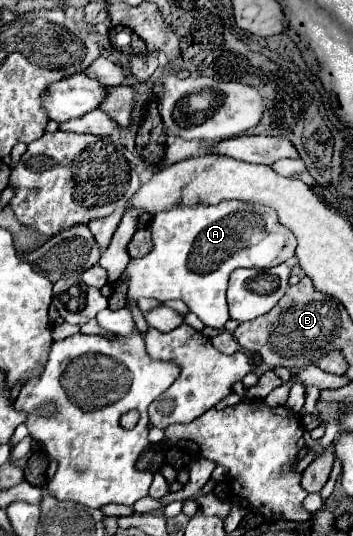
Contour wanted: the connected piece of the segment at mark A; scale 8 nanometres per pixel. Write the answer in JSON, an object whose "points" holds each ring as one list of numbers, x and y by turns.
{"points":[[220,201,216,205,208,205,208,203,196,203,194,207,178,205,172,211,156,213,152,221,152,243,154,243,152,251,140,259,130,259,130,263,120,275,120,279,124,279,128,285,126,307,114,313,96,315,96,321,100,327,112,333,118,333,122,337,130,337,136,329,132,307,138,303,140,297,156,297,160,303,170,301,170,299,180,299,188,305,192,313,200,317,204,325,224,329,226,321,230,319,228,307,226,307,226,287,228,287,230,273,238,267,268,269,268,267,288,261,290,257,294,257,296,237,292,235,290,229,278,223,276,211,272,211,266,205,246,203,246,201]]}

